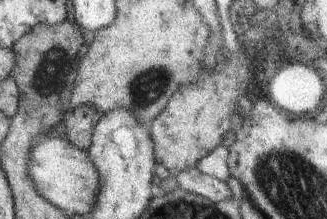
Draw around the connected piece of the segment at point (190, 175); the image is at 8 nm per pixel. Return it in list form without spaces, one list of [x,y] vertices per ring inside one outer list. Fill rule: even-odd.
[[[198,168],[183,171],[177,176],[177,184],[181,189],[216,203],[225,202],[231,198],[231,191],[225,181],[213,178]]]

